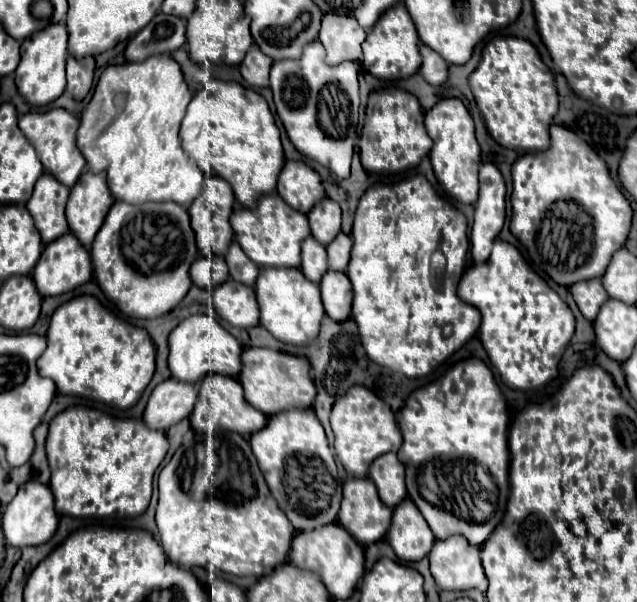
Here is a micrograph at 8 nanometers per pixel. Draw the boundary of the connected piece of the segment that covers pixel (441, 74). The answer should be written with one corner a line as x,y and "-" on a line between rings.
420,43
420,55
422,55
420,75
430,85
442,85
448,79
448,63
434,49
430,49
424,43

